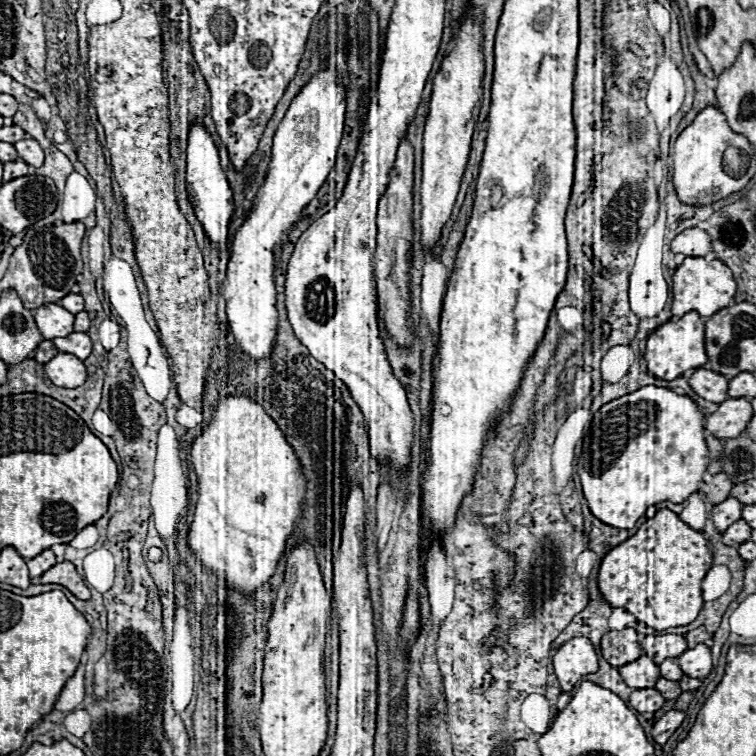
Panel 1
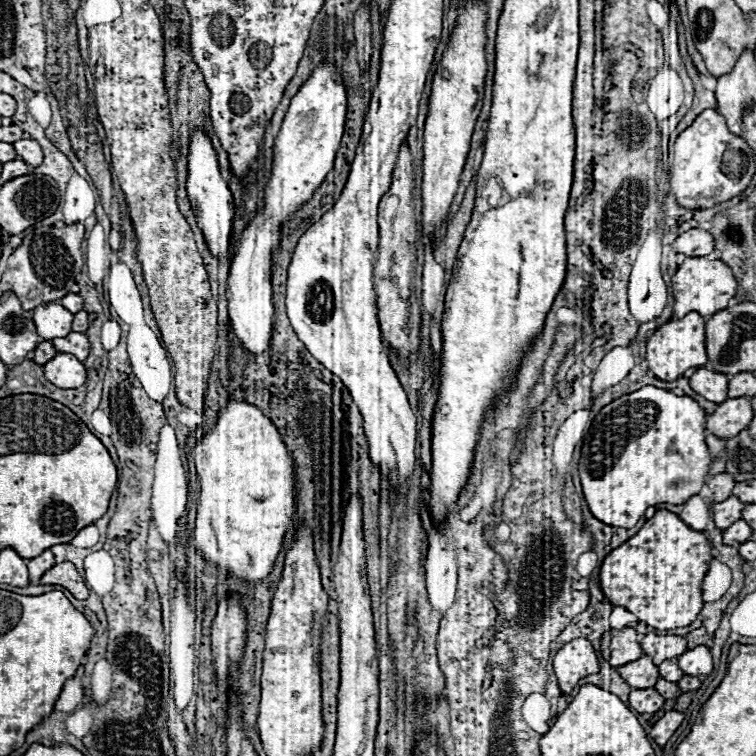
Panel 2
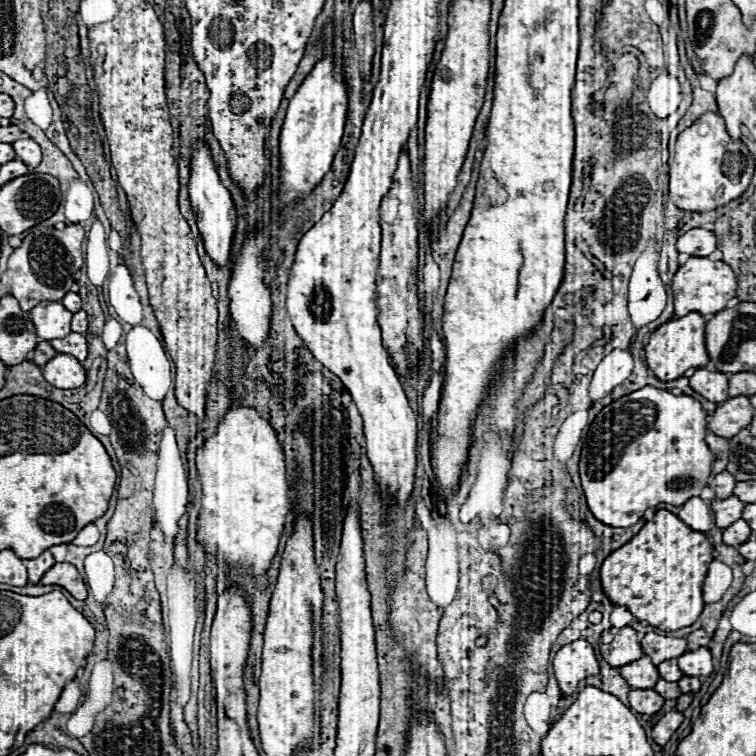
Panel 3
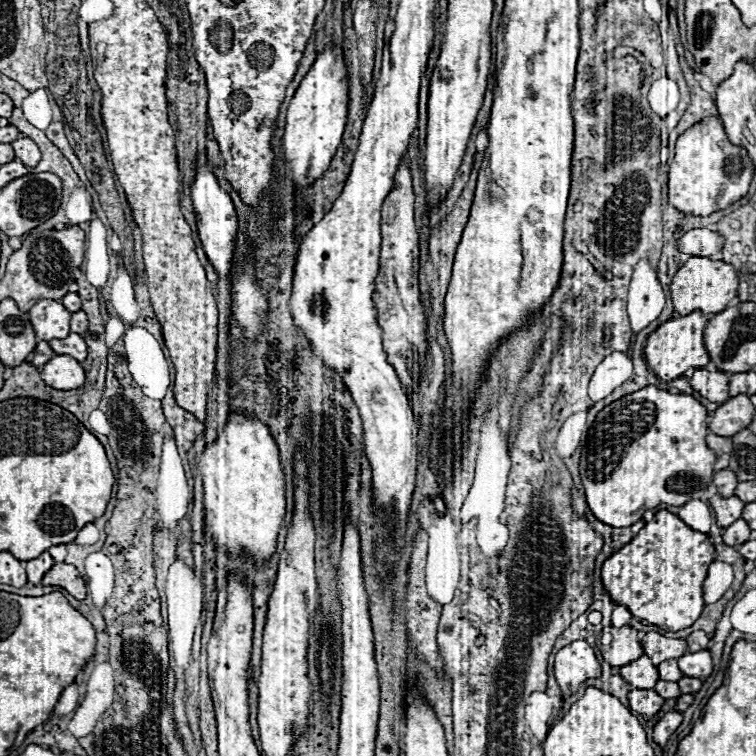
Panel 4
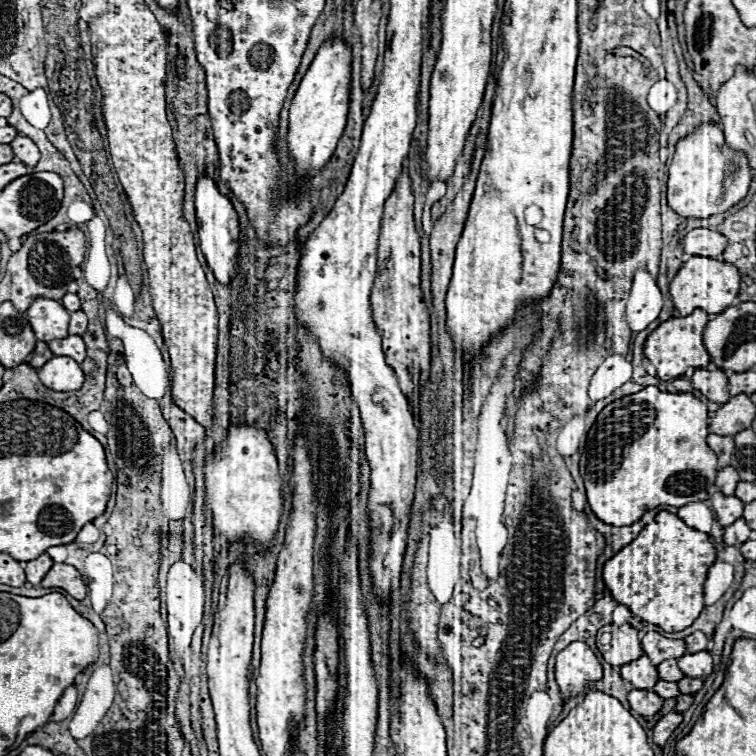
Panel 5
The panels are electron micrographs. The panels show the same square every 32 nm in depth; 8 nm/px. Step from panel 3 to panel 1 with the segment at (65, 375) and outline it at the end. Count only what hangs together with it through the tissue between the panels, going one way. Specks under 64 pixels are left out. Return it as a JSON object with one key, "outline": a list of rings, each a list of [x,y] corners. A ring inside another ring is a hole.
{"outline":[[[60,352],[46,364],[48,378],[62,388],[76,388],[86,380],[86,366],[74,354]]]}

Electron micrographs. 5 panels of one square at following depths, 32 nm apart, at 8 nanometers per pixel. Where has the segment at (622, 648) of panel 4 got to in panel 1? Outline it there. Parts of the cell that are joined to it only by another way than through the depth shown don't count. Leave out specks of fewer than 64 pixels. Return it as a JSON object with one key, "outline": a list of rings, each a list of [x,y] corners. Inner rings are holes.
{"outline":[[[624,628],[624,630],[610,630],[604,638],[602,638],[602,656],[610,662],[610,664],[628,664],[628,660],[636,660],[636,656],[642,656],[642,648],[638,644],[636,638],[636,630],[634,628]]]}

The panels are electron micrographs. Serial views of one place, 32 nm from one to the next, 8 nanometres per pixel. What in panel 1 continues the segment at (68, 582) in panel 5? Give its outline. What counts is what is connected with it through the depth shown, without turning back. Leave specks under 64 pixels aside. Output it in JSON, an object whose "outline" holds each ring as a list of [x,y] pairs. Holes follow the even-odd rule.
{"outline":[[[60,562],[60,564],[52,566],[48,572],[44,572],[40,576],[40,584],[62,584],[76,598],[80,598],[80,600],[90,598],[90,588],[84,584],[84,578],[76,572],[72,562]]]}

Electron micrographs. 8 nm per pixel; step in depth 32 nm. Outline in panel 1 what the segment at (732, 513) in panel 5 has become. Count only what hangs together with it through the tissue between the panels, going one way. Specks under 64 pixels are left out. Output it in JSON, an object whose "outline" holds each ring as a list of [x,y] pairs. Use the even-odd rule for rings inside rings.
{"outline":[[[728,498],[724,500],[722,504],[716,504],[712,508],[712,522],[714,522],[714,528],[718,532],[724,532],[724,528],[728,528],[728,524],[740,520],[740,512],[742,512],[742,504],[736,500],[736,498]]]}

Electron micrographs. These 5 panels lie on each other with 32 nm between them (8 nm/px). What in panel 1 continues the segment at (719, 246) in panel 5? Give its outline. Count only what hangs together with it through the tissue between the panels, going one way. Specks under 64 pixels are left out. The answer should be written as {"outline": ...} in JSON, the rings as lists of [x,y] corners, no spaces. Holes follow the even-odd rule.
{"outline":[[[688,228],[672,240],[670,248],[674,254],[706,256],[710,252],[710,236],[700,228]]]}

